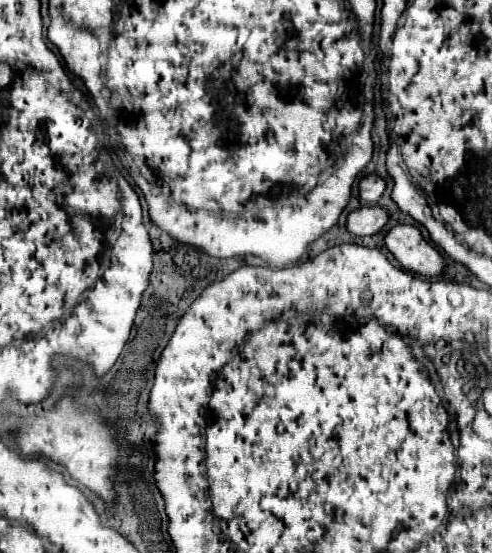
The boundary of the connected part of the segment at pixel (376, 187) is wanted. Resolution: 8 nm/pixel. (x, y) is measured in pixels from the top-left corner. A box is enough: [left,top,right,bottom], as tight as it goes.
[358,174,386,204]

